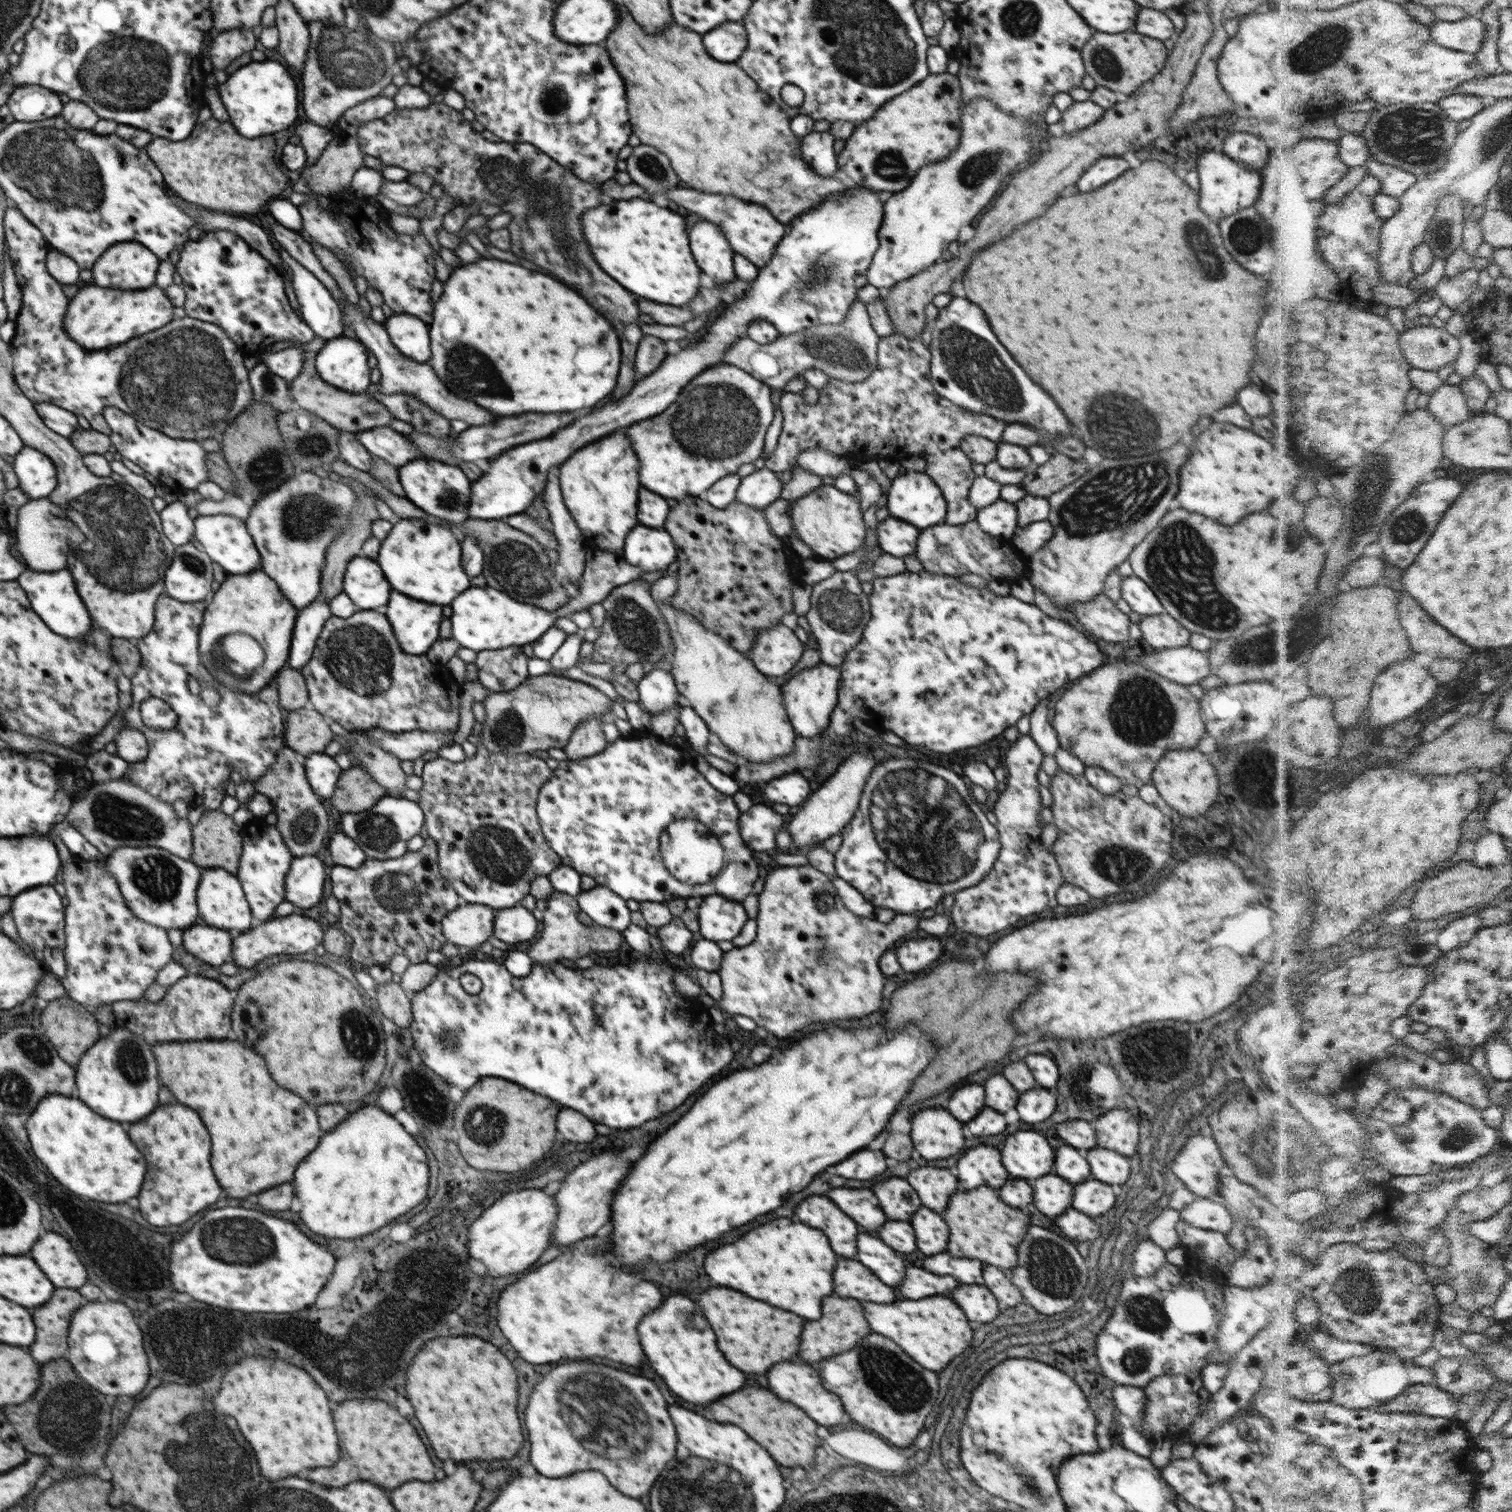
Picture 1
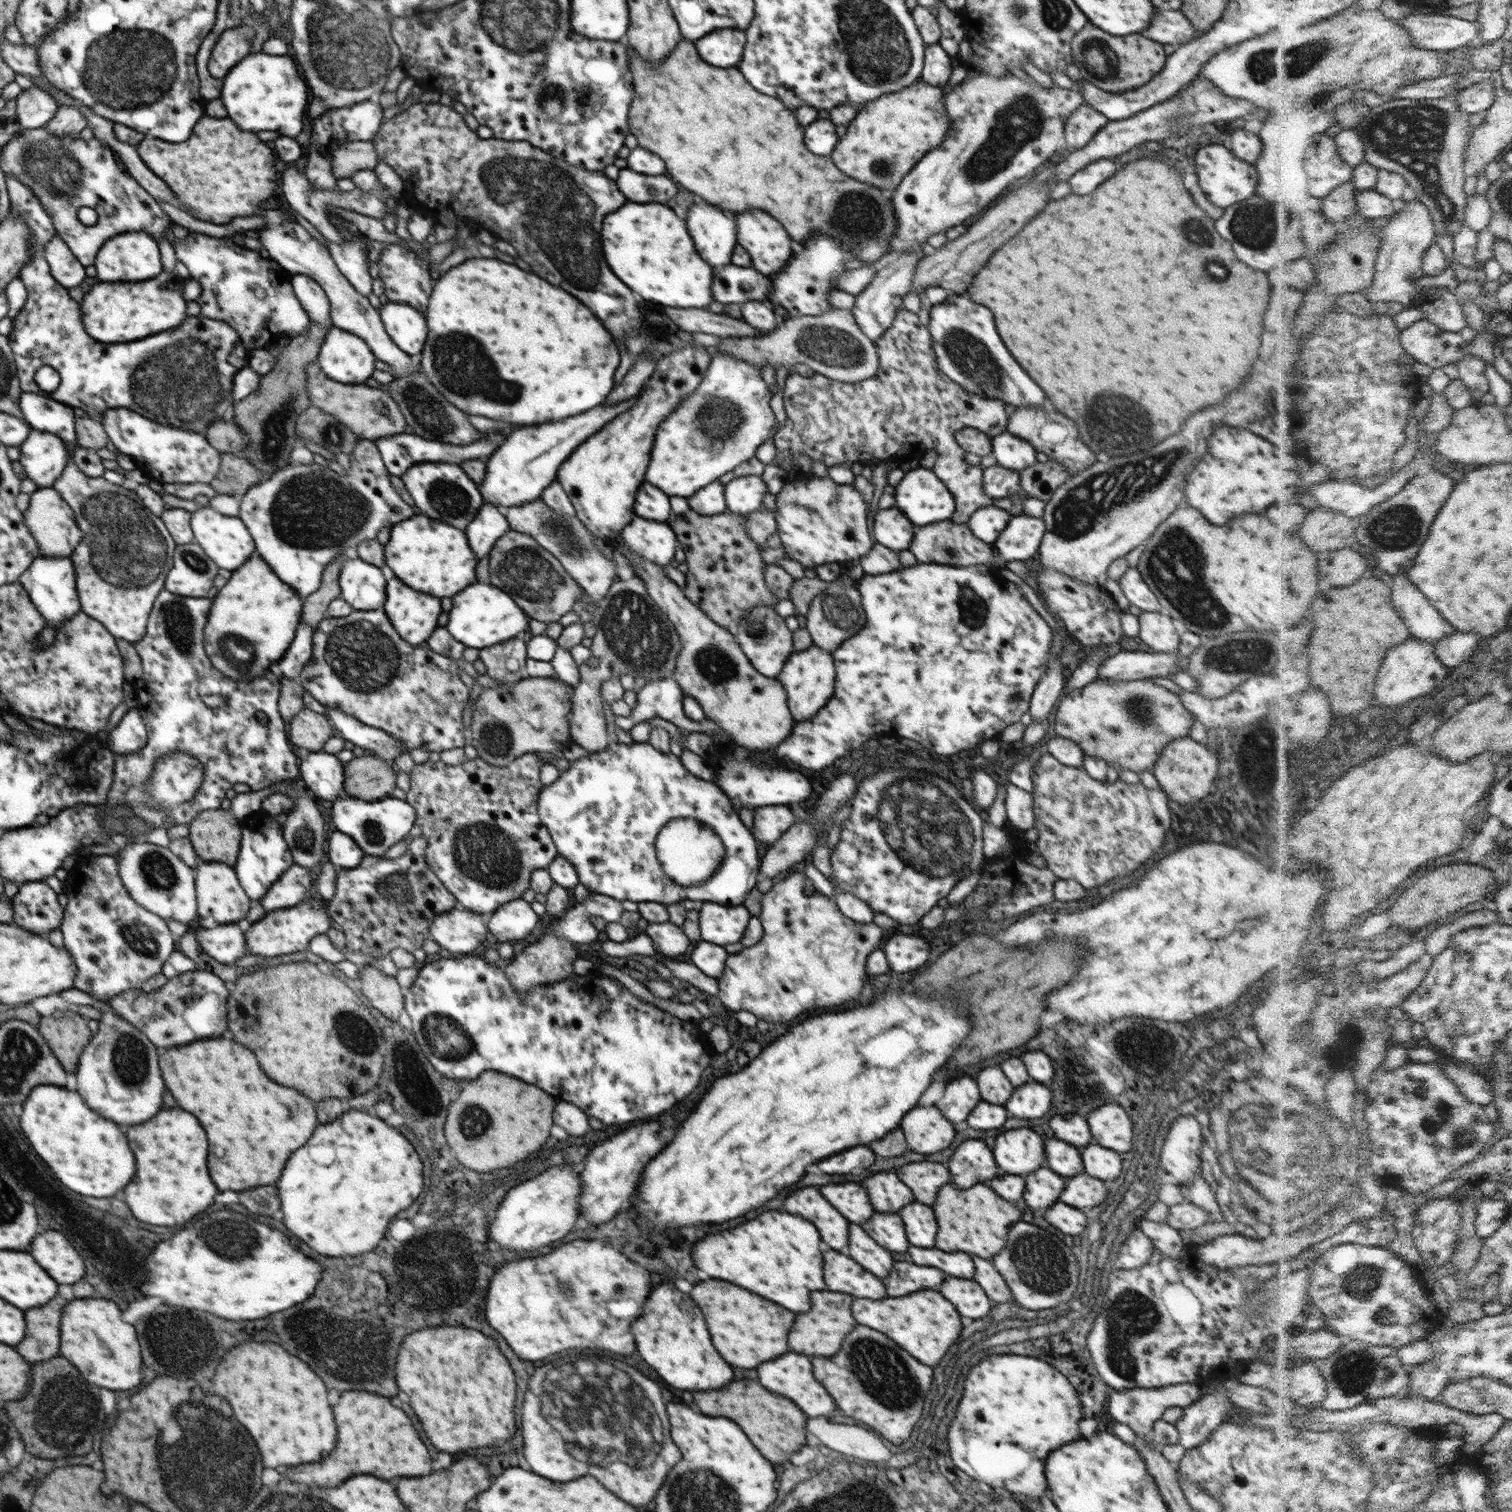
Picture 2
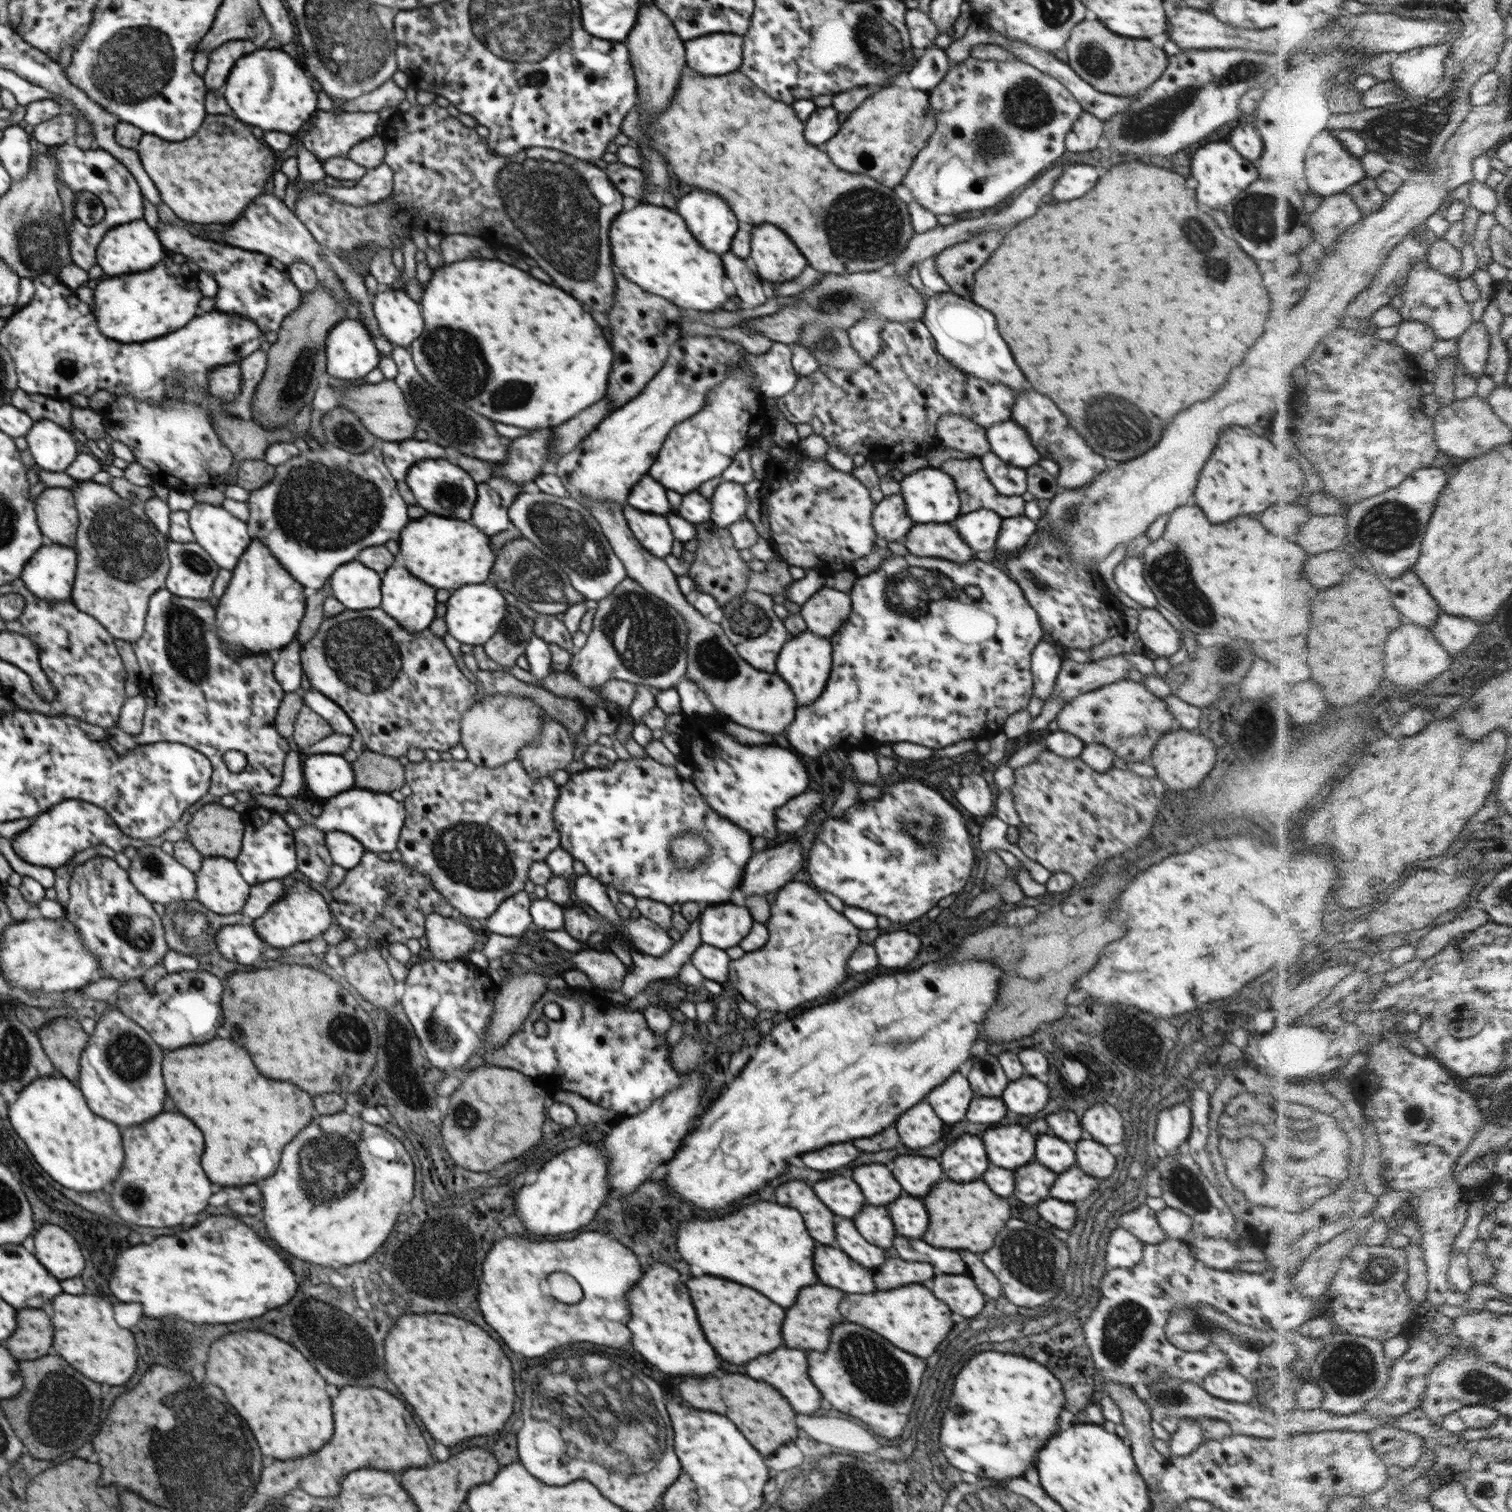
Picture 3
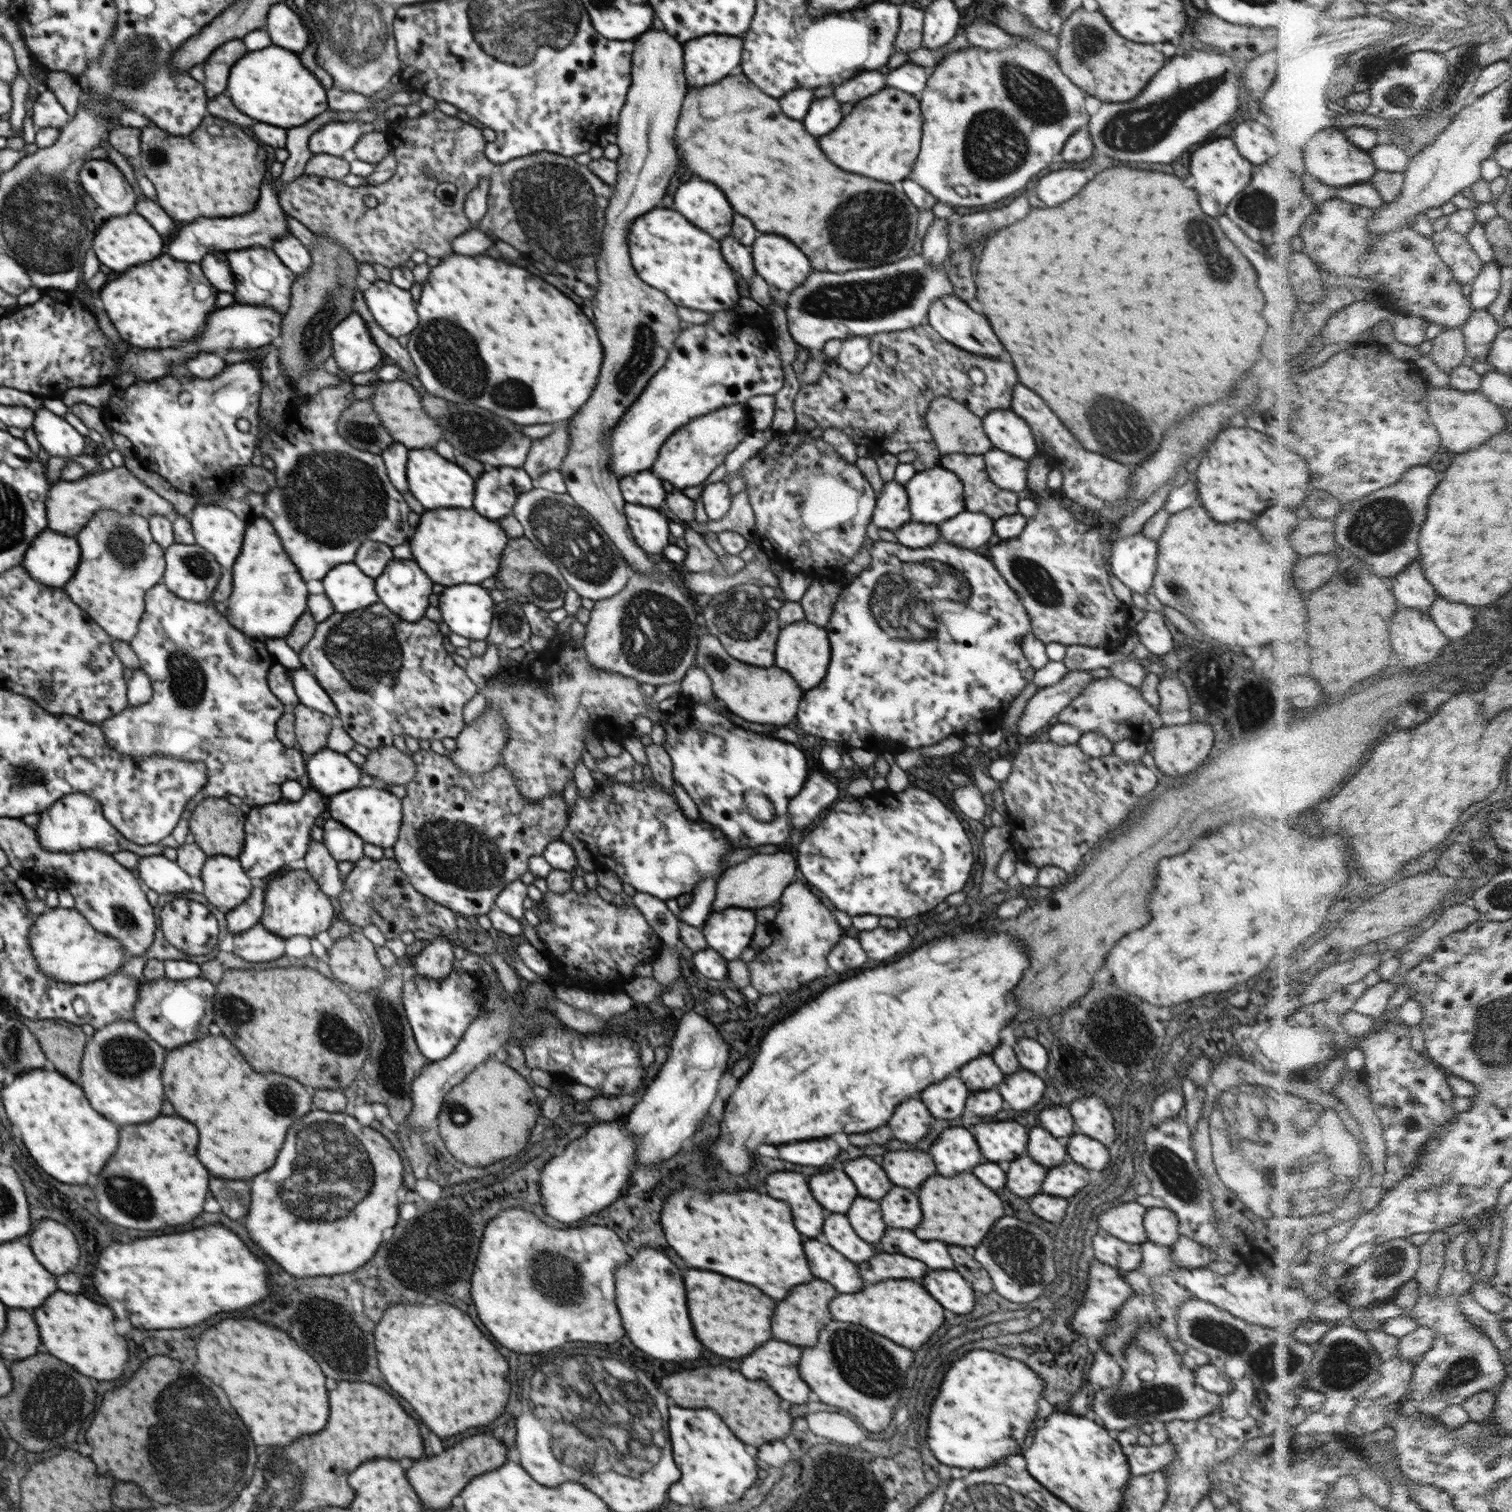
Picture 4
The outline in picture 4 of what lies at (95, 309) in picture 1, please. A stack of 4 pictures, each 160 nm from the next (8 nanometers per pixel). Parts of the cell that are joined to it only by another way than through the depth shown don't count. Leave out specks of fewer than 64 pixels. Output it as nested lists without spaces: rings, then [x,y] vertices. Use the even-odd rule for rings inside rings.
[[[160,256],[146,266],[134,266],[120,278],[108,282],[100,298],[104,310],[118,330],[120,338],[138,348],[182,346],[192,340],[204,326],[206,316],[214,310],[218,290],[204,278],[198,264],[176,262]]]

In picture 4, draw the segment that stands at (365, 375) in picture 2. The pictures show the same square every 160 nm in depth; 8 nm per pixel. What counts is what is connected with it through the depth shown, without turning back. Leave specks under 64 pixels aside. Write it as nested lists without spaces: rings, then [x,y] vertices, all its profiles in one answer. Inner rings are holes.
[[[350,313],[340,324],[337,324],[330,333],[333,356],[336,360],[341,374],[350,376],[354,373],[365,373],[377,370],[381,365],[383,352],[380,347],[373,342],[369,333],[367,322],[358,313]]]

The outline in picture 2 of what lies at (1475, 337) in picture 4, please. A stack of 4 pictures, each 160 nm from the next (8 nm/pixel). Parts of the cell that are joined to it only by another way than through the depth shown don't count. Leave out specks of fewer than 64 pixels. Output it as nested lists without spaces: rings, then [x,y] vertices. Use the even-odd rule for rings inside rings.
[[[1477,354],[1466,356],[1458,364],[1460,376],[1470,387],[1476,402],[1479,402],[1488,392],[1491,392],[1491,384],[1488,379],[1488,365],[1487,360]]]

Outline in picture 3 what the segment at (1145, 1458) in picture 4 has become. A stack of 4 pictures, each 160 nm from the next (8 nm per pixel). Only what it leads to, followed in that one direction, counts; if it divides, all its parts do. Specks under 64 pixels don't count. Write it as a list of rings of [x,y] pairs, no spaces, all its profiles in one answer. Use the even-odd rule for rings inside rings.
[[[1179,1419],[1179,1425],[1168,1441],[1172,1452],[1169,1461],[1194,1452],[1203,1441],[1203,1426],[1196,1419]]]

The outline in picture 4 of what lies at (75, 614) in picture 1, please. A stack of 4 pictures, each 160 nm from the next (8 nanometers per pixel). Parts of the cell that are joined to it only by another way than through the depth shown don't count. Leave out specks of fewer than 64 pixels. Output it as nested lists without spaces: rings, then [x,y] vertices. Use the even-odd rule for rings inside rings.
[[[46,527],[27,550],[22,565],[30,571],[32,577],[38,579],[45,586],[62,588],[74,576],[80,556],[80,545],[75,537],[58,534],[55,530]]]

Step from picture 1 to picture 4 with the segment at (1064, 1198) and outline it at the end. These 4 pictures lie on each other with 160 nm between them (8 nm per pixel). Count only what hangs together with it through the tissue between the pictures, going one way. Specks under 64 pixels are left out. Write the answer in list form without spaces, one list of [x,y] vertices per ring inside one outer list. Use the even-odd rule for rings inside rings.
[[[1022,1156],[1010,1164],[1010,1170],[1006,1174],[1008,1174],[1008,1184],[1006,1184],[1008,1190],[1016,1196],[1030,1198],[1040,1192],[1046,1170],[1044,1166],[1036,1164],[1032,1158]]]

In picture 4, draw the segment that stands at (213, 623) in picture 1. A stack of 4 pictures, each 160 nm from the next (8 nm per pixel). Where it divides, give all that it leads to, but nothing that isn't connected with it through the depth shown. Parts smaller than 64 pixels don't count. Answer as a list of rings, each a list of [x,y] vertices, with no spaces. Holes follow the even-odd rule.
[[[258,511],[248,521],[245,528],[245,535],[240,556],[233,564],[232,573],[234,582],[232,585],[232,593],[228,599],[225,617],[232,626],[241,630],[244,634],[252,638],[266,640],[268,638],[285,638],[285,636],[293,629],[296,621],[304,614],[307,609],[308,590],[306,590],[306,582],[302,582],[296,566],[290,560],[287,552],[282,546],[280,538],[276,536],[272,524],[264,518],[260,518]]]

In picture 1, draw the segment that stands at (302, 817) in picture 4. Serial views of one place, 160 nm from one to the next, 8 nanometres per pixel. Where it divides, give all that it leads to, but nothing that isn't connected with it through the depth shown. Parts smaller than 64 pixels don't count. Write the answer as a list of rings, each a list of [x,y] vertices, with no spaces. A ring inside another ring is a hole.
[[[274,825],[259,829],[257,836],[244,836],[239,871],[236,876],[245,892],[256,923],[263,923],[276,917],[274,910],[278,908],[278,904],[285,901],[285,878],[293,858]]]

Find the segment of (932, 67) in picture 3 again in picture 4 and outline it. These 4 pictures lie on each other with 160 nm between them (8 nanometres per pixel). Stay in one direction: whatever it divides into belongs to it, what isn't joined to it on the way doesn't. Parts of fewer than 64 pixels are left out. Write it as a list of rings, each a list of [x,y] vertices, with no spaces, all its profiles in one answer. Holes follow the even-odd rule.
[[[906,62],[892,70],[886,70],[887,86],[915,96],[926,88],[930,70],[912,62]]]

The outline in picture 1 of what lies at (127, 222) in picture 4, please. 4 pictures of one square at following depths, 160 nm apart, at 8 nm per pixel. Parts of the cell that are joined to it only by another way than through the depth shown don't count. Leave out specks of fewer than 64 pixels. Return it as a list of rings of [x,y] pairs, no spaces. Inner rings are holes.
[[[136,241],[120,242],[98,258],[92,280],[102,288],[146,290],[155,284],[160,262],[146,246]]]

